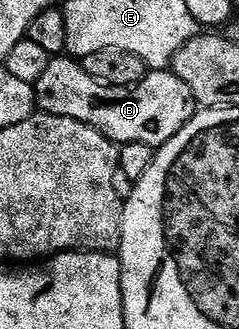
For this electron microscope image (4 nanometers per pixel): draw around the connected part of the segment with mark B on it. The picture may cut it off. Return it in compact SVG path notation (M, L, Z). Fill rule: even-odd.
M72 56L50 57L43 76L35 84L37 92L37 110L42 114L54 114L55 116L67 116L71 120L79 120L91 128L99 130L103 136L107 136L112 142L124 144L147 144L154 148L160 148L167 140L171 140L181 131L197 113L199 107L191 88L179 80L179 76L173 74L172 69L157 68L154 72L146 73L145 78L134 86L104 86L91 76L87 76L80 61Z

